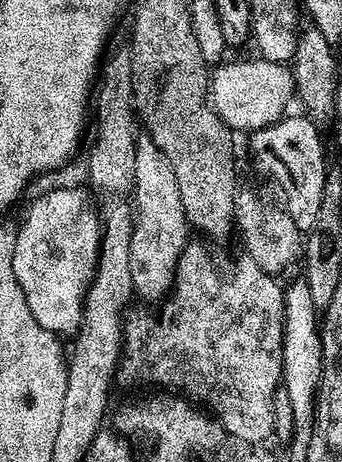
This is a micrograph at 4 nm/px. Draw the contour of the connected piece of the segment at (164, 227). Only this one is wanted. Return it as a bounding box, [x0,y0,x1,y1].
[130,136,188,302]

